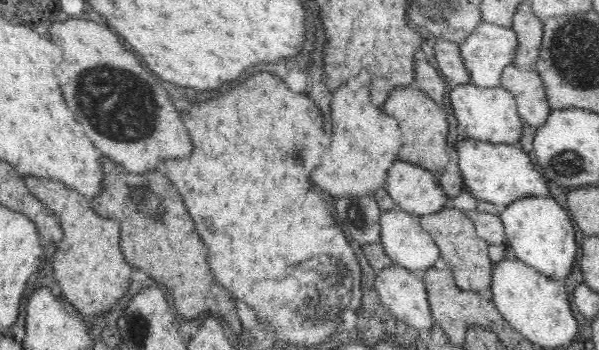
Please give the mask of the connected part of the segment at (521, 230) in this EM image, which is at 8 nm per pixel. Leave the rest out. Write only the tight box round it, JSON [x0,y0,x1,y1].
[500,197,578,283]

